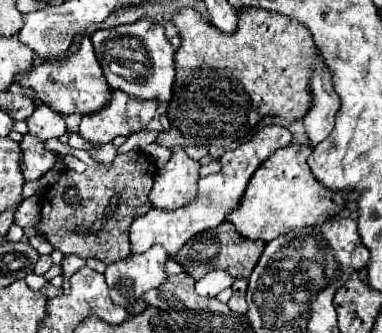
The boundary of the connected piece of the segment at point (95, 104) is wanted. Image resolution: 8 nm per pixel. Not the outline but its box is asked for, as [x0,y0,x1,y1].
[17,36,111,116]

